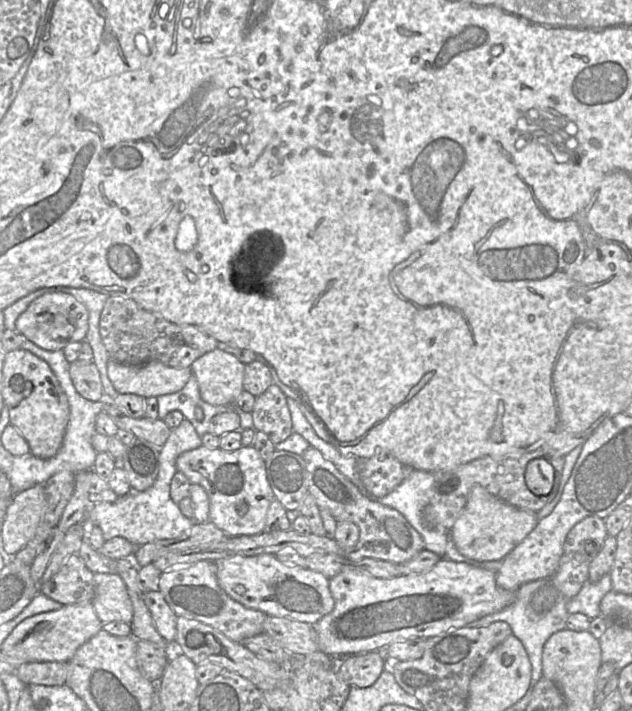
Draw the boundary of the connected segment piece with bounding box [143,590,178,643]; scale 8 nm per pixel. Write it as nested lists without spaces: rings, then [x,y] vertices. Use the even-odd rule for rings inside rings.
[[[147,591],[143,599],[153,618],[159,634],[169,643],[175,642],[177,615],[166,602],[160,591]]]

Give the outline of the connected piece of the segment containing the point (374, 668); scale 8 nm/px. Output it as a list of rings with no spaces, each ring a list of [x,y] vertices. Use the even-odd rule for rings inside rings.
[[[382,651],[344,656],[336,669],[350,686],[372,686],[385,670],[386,656]]]

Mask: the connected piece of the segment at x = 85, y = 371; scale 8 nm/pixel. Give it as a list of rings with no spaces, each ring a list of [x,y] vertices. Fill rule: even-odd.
[[[76,360],[70,363],[69,373],[76,390],[85,399],[111,401],[111,397],[104,393],[100,372],[93,362],[84,363]]]

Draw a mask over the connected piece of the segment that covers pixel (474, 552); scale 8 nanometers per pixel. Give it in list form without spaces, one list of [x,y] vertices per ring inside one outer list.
[[[476,485],[451,528],[450,536],[458,551],[468,558],[477,561],[503,560],[535,528],[538,520],[536,512],[515,507]]]

